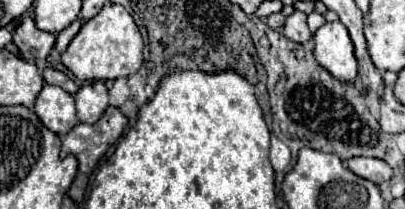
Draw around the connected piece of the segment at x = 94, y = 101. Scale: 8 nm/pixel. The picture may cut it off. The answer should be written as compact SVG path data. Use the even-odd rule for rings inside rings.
M92 82L82 86L76 94L76 112L80 122L96 124L108 108L108 88L104 82Z

